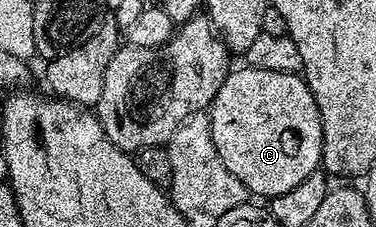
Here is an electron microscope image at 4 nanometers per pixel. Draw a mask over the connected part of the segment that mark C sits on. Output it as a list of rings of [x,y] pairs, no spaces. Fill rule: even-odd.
[[[233,68],[210,106],[214,147],[249,194],[271,199],[298,187],[322,165],[322,115],[300,73]]]

